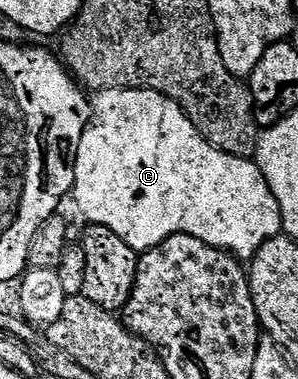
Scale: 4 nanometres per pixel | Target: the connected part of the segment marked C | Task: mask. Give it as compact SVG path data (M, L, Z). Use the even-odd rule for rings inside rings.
M101 88L91 97L88 129L82 134L82 142L76 154L76 186L74 197L80 212L88 224L106 226L126 242L137 254L143 254L157 246L166 238L185 232L215 248L223 248L237 258L251 258L266 241L281 235L280 211L278 202L274 202L274 194L270 194L270 186L266 186L266 178L262 178L262 170L251 159L226 154L220 148L215 148L194 126L194 122L169 96L163 96L149 88Z

